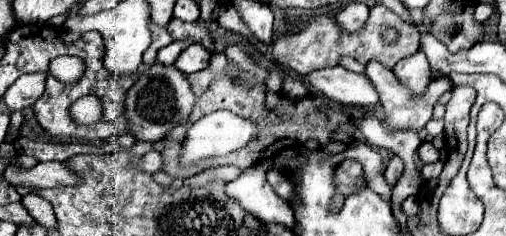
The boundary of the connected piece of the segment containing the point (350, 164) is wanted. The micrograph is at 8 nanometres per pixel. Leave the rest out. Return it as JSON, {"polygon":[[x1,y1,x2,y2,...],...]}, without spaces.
{"polygon":[[345,159,337,169,335,169,335,185,337,185,337,193,333,197,333,205,331,209,339,211,343,207,343,201,347,195,351,195,355,189,361,189,361,185,367,187,367,179,363,173,363,167,359,161,353,159]]}

